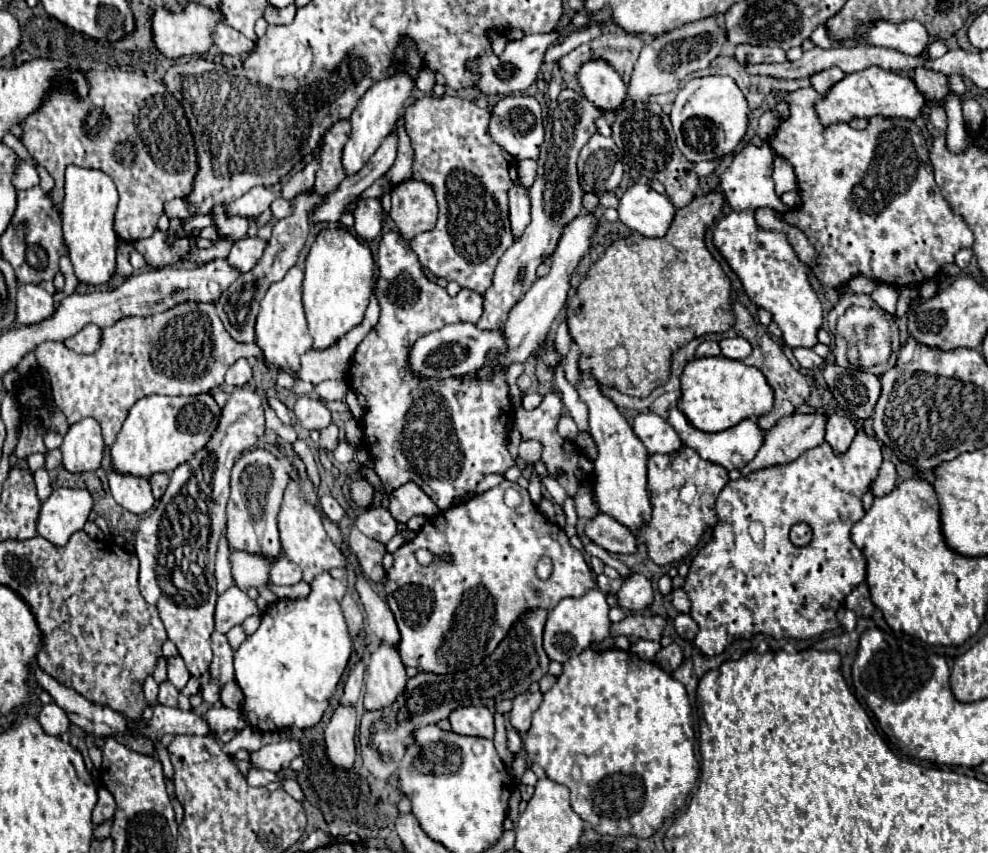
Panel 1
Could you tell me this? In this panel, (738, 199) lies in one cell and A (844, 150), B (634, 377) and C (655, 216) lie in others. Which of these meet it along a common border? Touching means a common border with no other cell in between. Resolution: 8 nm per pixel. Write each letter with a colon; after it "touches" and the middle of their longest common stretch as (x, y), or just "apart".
A: touches (772, 148)
B: touches (724, 194)
C: apart

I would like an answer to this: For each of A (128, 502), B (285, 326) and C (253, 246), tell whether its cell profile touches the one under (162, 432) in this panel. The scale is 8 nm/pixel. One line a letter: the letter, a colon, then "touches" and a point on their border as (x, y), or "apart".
A: touches (128, 473)
B: apart
C: apart

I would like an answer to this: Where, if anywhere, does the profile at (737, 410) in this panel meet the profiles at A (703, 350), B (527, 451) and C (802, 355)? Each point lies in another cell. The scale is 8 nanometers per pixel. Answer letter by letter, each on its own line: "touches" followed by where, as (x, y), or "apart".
A: touches (708, 356)
B: apart
C: apart

